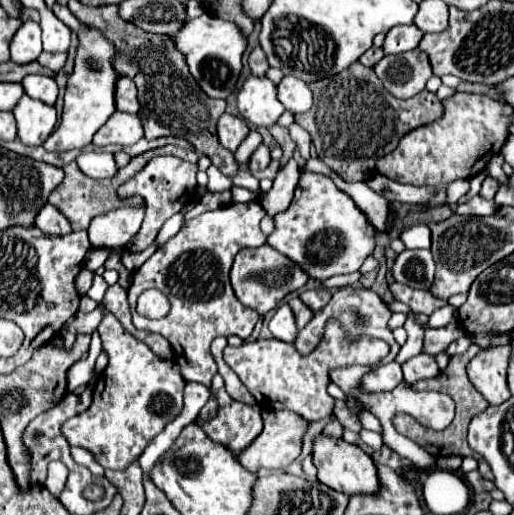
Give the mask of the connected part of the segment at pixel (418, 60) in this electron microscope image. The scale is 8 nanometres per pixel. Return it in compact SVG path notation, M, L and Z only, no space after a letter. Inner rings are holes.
M412 49L400 55L386 55L374 65L374 71L384 83L386 91L398 99L418 95L424 91L426 81L432 77L430 61L420 49Z

